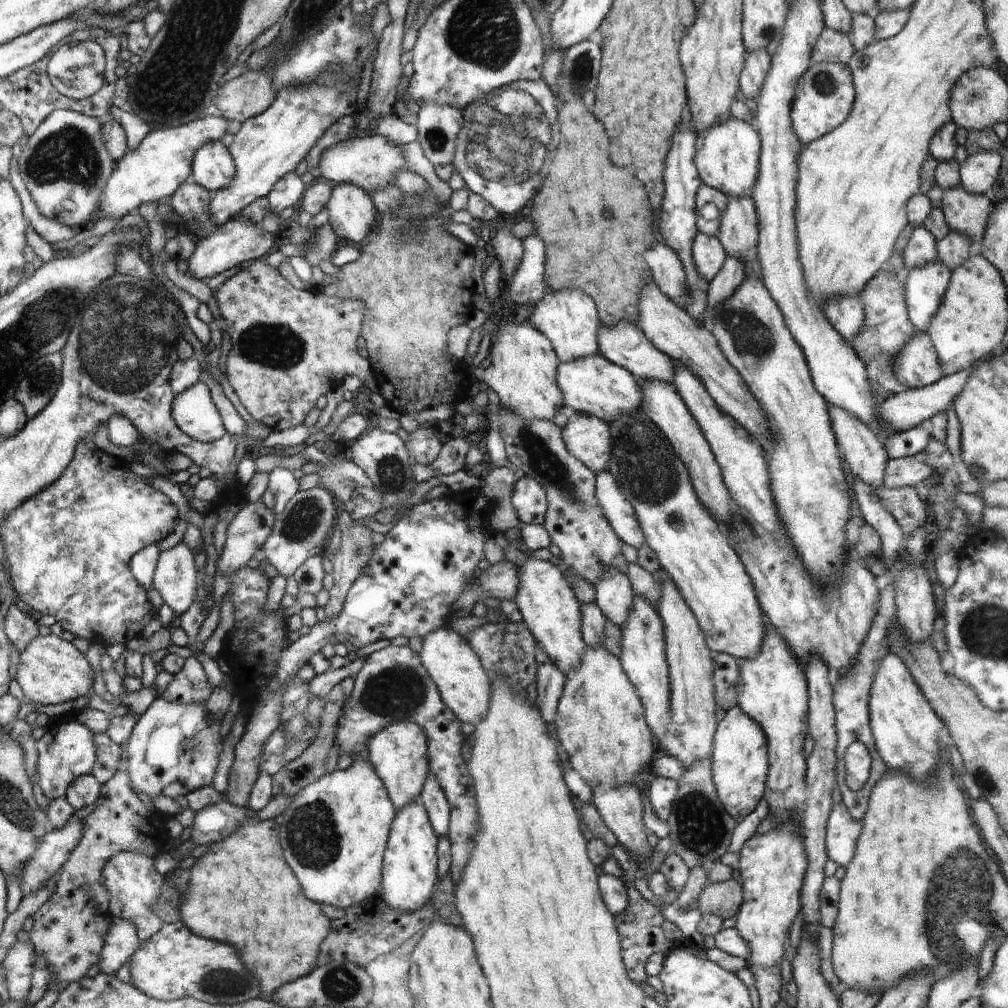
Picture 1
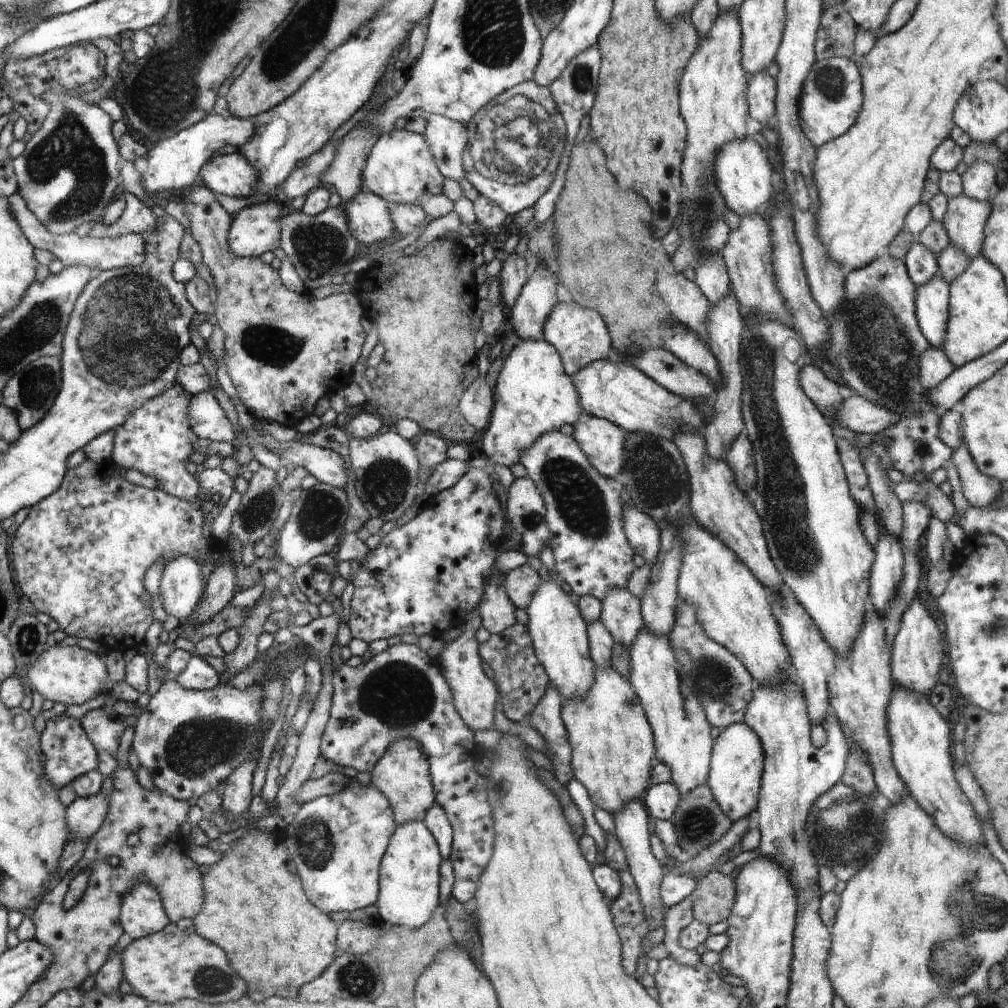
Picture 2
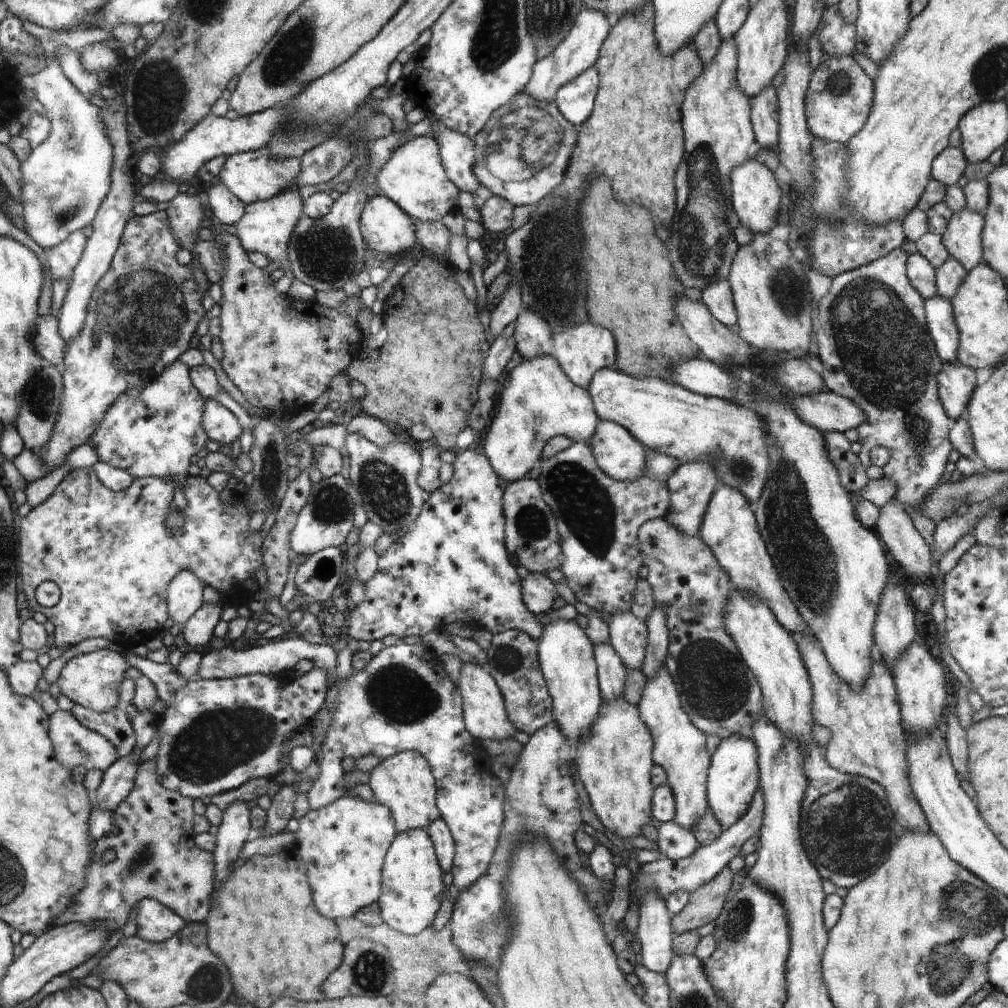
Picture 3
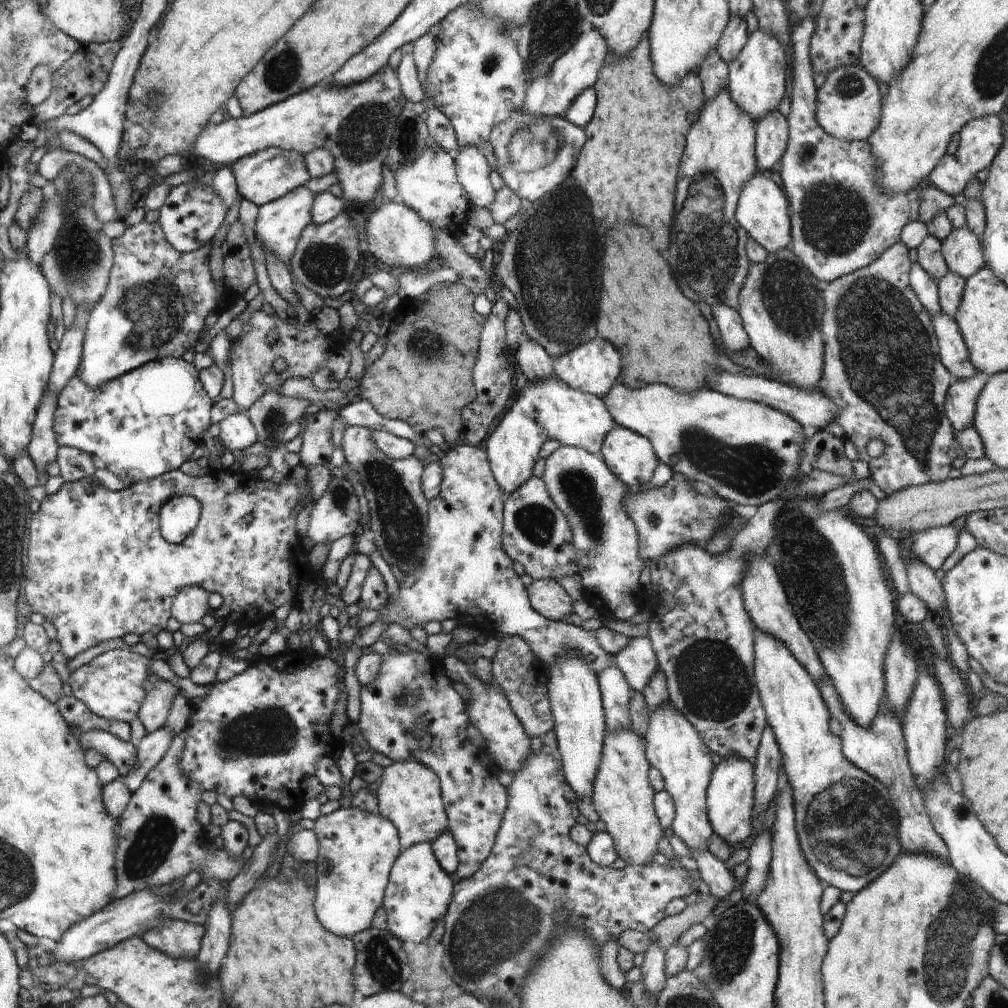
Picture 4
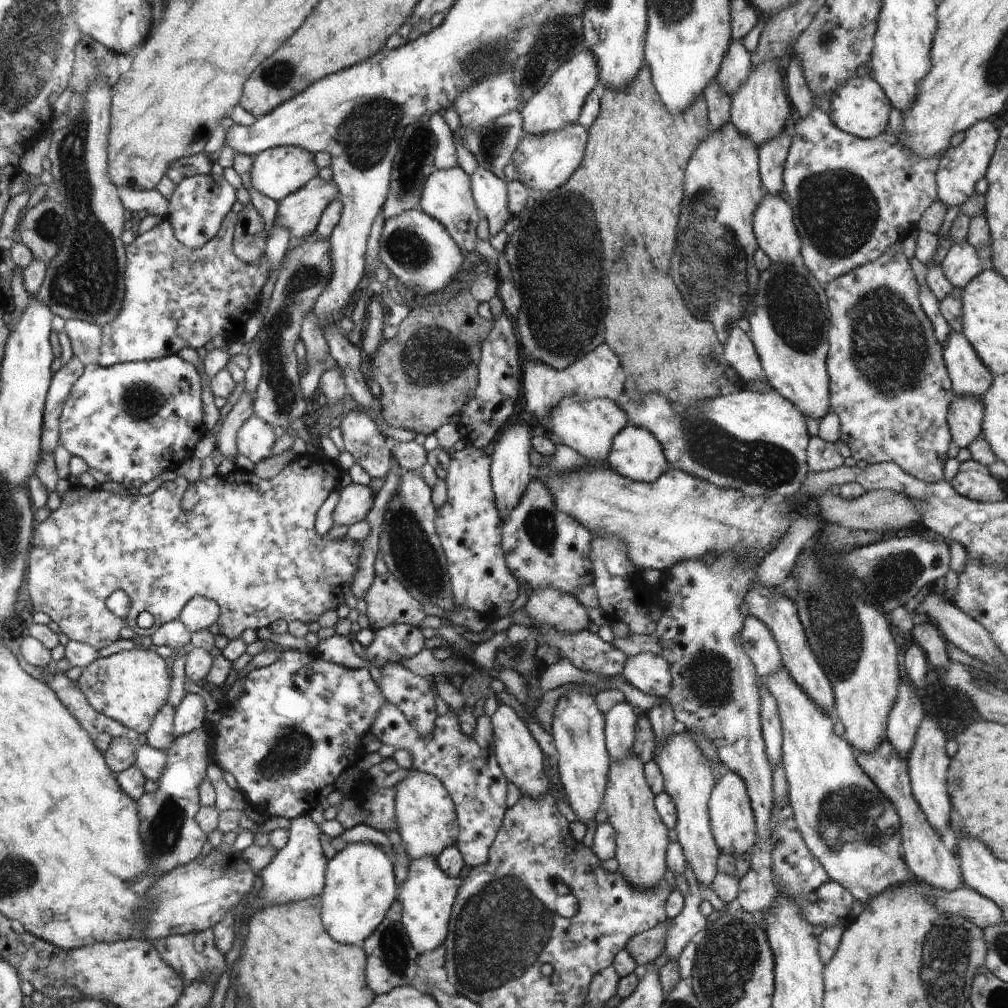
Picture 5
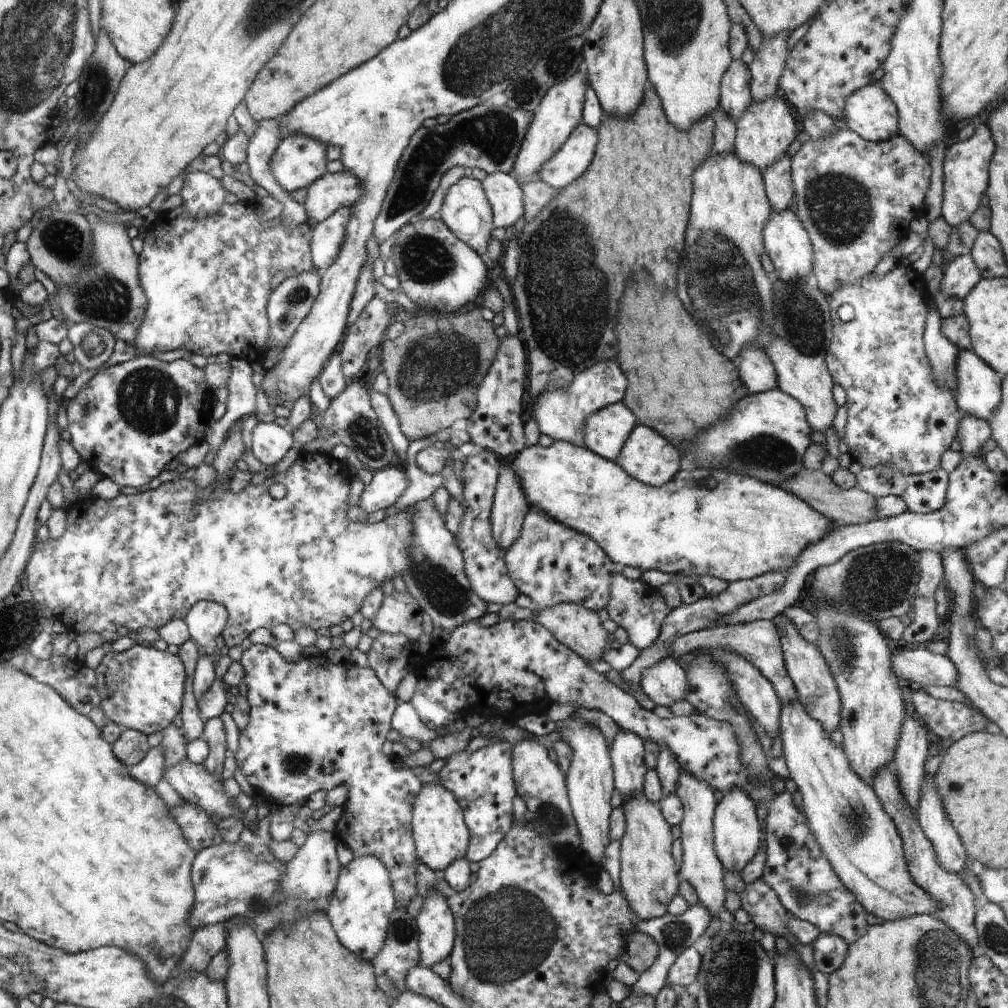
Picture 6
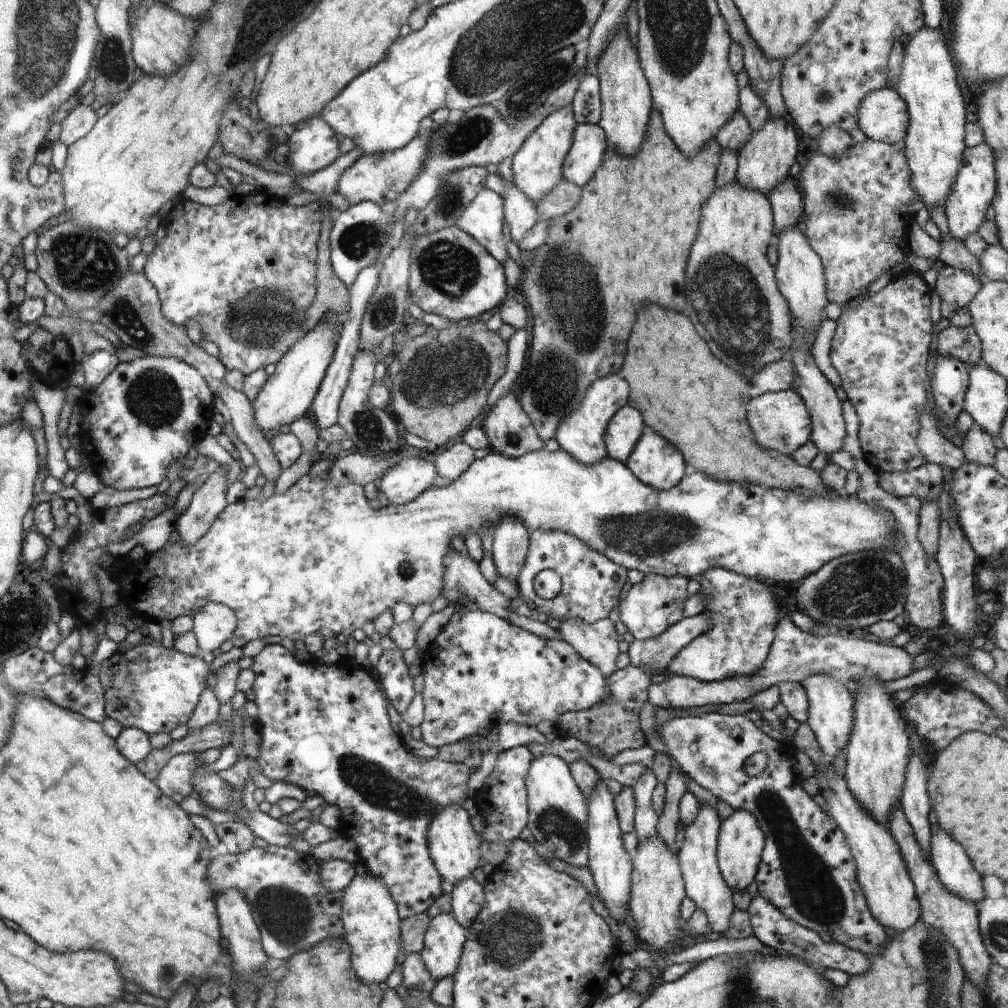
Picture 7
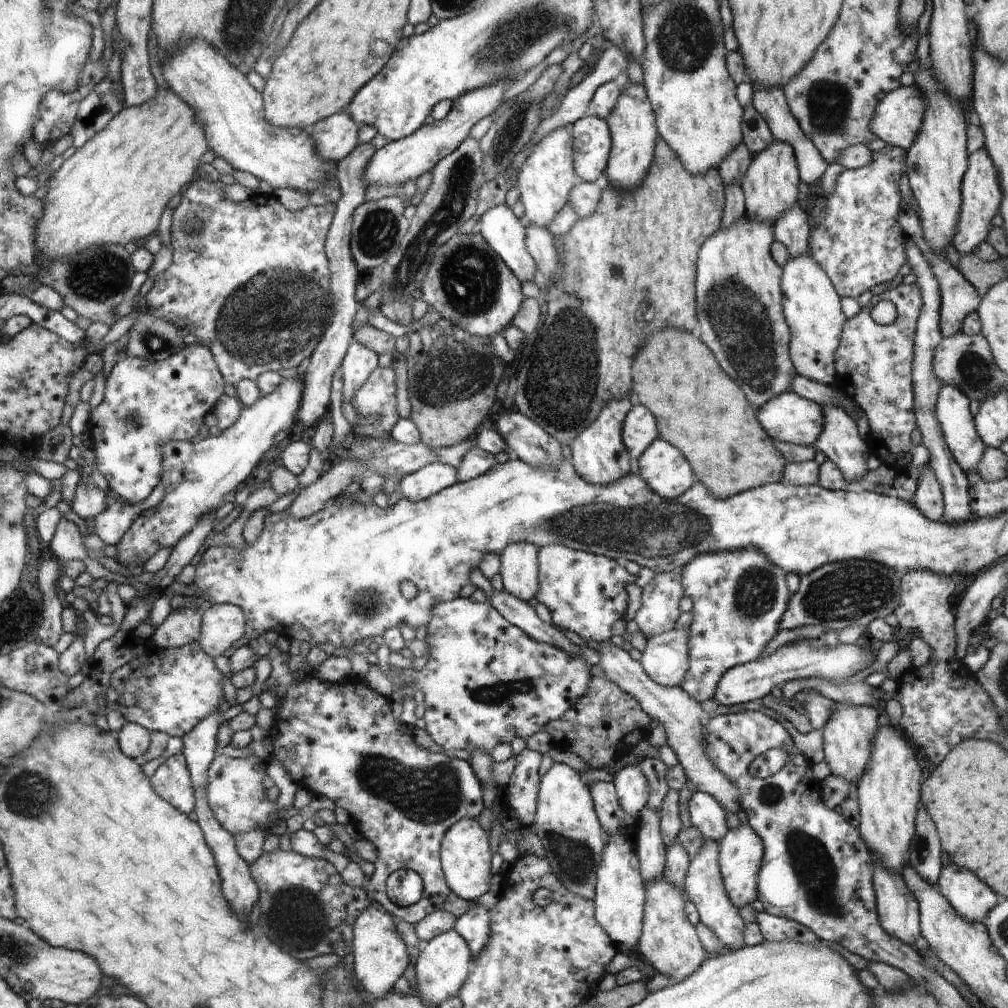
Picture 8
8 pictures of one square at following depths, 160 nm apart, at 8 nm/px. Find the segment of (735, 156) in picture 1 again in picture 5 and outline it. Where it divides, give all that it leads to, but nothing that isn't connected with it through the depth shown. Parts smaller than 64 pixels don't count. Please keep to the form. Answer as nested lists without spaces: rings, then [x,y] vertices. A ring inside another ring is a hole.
[[[767,194],[757,206],[753,214],[753,231],[756,233],[757,244],[772,263],[792,264],[797,256],[801,256],[801,244],[793,221],[793,208],[790,208],[778,195]]]

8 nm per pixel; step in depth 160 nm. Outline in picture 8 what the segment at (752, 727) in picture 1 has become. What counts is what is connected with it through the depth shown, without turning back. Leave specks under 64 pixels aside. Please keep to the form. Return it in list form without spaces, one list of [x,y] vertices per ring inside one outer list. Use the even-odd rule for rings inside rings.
[[[741,824],[738,829],[730,829],[719,843],[721,844],[719,864],[725,888],[729,899],[740,910],[743,906],[750,905],[756,900],[754,884],[756,884],[756,876],[760,876],[762,854],[765,854],[764,841],[749,824]]]

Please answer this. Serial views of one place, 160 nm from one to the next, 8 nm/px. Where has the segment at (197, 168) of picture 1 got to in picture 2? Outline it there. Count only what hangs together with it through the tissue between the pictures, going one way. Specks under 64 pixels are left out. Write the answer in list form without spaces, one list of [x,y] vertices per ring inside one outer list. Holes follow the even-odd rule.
[[[237,150],[234,153],[221,155],[214,157],[214,160],[210,161],[205,167],[202,167],[202,185],[214,192],[220,192],[220,194],[226,194],[226,196],[236,196],[236,198],[246,198],[250,202],[252,199],[249,198],[254,196],[257,190],[258,177],[256,169],[249,163],[247,158],[242,154],[241,150]]]

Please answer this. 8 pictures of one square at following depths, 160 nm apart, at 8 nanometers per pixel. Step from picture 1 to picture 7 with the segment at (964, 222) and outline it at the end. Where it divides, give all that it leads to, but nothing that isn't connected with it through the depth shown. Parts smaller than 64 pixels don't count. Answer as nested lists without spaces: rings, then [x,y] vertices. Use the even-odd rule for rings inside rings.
[[[944,265],[938,272],[934,287],[940,296],[940,315],[949,319],[959,308],[968,306],[981,285],[972,273]]]

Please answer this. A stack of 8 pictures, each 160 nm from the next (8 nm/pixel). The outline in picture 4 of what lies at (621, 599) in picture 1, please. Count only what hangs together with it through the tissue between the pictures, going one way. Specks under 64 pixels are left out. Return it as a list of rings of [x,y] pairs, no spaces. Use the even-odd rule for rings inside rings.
[[[648,636],[629,639],[631,641],[613,656],[615,666],[625,676],[632,691],[642,693],[657,675],[659,662]]]

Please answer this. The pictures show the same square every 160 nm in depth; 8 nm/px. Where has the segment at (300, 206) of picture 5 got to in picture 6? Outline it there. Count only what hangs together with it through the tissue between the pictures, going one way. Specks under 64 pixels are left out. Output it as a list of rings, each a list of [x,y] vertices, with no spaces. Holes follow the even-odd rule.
[[[340,171],[338,173],[326,173],[324,176],[321,176],[316,182],[309,184],[308,186],[308,198],[306,203],[303,205],[307,210],[307,218],[310,216],[312,219],[322,222],[324,219],[328,219],[330,215],[333,215],[334,212],[340,210],[342,207],[350,208],[353,207],[361,198],[365,195],[365,188],[361,184],[361,180],[350,171]]]

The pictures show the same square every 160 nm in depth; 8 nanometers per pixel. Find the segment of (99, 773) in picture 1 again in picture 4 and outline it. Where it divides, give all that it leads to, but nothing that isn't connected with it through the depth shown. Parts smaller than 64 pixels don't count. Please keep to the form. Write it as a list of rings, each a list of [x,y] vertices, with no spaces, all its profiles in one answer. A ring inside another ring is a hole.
[[[74,696],[59,698],[57,709],[70,727],[75,727],[81,732],[106,731],[123,741],[130,741],[130,725],[122,721],[113,721],[96,716],[83,702]]]

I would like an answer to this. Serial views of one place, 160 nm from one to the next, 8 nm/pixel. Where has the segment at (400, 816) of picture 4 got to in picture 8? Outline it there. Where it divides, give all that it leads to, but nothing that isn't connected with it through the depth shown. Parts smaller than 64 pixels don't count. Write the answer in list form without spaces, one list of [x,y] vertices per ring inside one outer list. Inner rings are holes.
[[[466,817],[453,824],[441,842],[441,867],[451,892],[471,903],[476,902],[484,892],[488,892],[488,886],[492,883],[490,858],[492,849],[488,846],[488,836],[475,819]]]

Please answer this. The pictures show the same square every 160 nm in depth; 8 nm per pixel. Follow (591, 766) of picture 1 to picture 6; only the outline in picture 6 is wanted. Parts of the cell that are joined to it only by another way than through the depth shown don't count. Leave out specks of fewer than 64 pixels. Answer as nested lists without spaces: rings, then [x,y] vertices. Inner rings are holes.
[[[644,794],[624,801],[622,806],[627,820],[622,837],[620,860],[621,892],[632,910],[644,921],[657,919],[668,913],[669,904],[678,892],[678,866],[672,858],[672,832],[661,809]]]

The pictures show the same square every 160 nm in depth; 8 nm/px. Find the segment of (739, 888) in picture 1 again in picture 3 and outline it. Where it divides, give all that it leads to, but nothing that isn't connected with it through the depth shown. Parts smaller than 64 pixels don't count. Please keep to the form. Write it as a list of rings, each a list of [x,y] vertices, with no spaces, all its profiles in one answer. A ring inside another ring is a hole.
[[[729,866],[725,867],[714,880],[689,894],[682,912],[672,915],[674,935],[695,931],[709,922],[715,922],[726,902],[726,894],[732,888],[733,874]]]

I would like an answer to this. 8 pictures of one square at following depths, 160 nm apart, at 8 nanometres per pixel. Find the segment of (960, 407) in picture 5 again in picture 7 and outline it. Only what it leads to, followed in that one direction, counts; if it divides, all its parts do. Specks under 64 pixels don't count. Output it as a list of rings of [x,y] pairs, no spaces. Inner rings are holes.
[[[978,423],[971,425],[960,448],[969,463],[993,466],[997,448],[994,447],[992,437]]]

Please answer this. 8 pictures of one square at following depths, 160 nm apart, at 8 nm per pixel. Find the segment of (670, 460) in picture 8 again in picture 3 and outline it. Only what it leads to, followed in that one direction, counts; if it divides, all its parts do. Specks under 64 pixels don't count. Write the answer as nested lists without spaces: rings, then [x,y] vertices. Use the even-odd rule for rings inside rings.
[[[601,419],[589,446],[597,464],[614,480],[633,481],[647,474],[650,450],[621,424]]]

